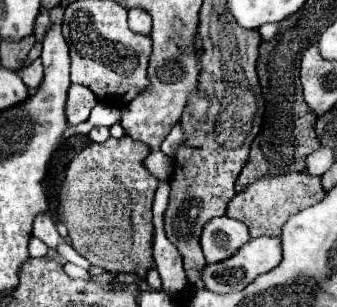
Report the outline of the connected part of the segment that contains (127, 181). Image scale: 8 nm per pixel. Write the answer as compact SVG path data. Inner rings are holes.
M128 135L122 139L110 137L106 143L90 143L82 149L70 163L66 171L66 179L60 191L60 205L58 215L60 221L66 225L70 233L70 241L74 249L92 265L102 267L110 275L132 273L140 279L146 279L146 273L152 269L152 239L154 239L154 225L152 225L152 201L156 193L158 179L144 167L144 159L148 157L150 147L142 145L140 141L132 141Z

